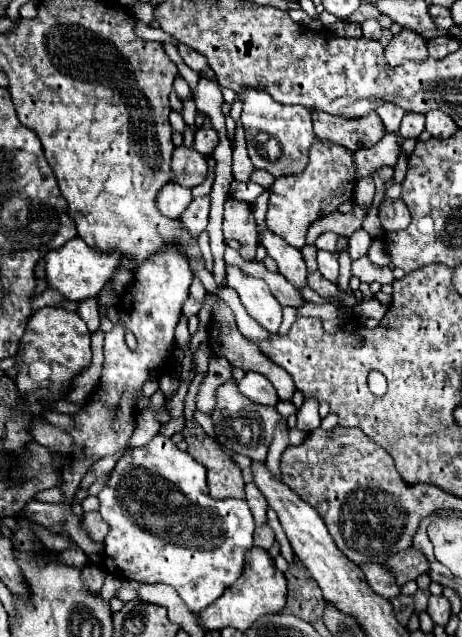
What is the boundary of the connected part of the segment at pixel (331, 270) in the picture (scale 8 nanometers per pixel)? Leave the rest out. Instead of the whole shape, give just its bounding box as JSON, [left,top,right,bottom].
[318,250,338,284]

